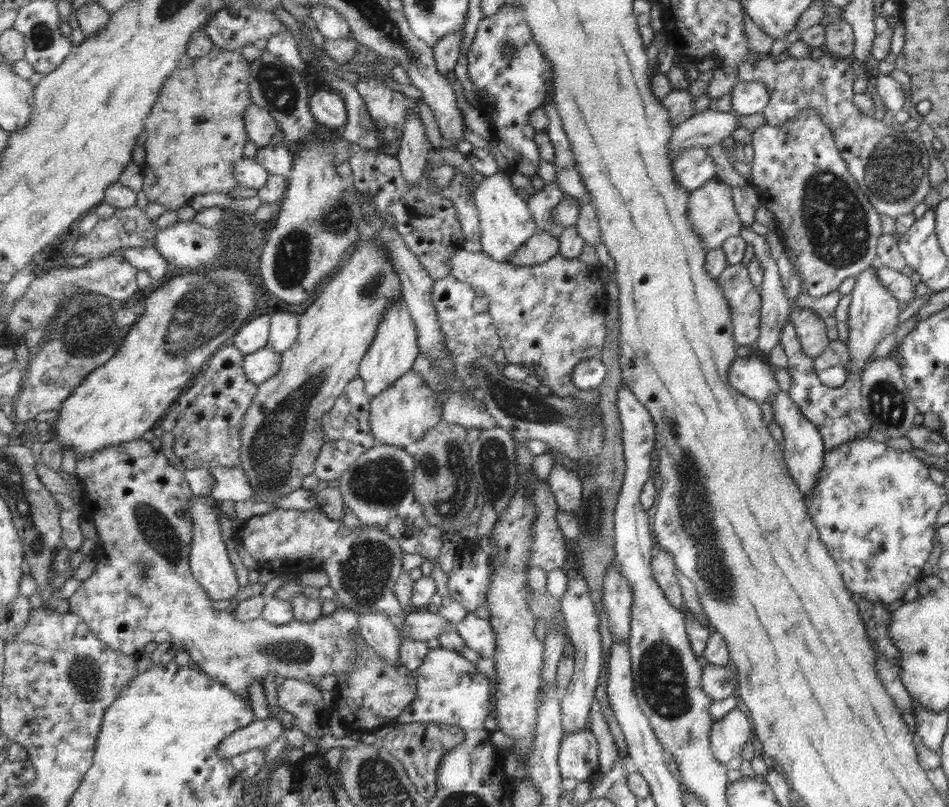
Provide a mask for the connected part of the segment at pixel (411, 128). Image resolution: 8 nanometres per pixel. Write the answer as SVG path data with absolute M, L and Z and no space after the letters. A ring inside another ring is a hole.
M418 115L407 116L405 131L398 151L401 170L410 184L418 184L427 165L427 154L433 150L425 126Z

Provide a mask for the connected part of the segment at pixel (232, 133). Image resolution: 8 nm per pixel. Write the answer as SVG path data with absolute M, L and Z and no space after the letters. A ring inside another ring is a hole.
M215 45L205 56L196 58L191 68L179 68L165 82L161 98L157 100L145 122L147 139L144 144L146 162L141 173L143 175L143 190L148 199L155 204L165 206L167 211L177 211L181 206L188 205L197 194L229 194L242 184L235 178L234 166L243 157L245 144L250 142L248 128L245 125L245 112L253 103L249 87L252 62L243 57L240 50L230 51Z

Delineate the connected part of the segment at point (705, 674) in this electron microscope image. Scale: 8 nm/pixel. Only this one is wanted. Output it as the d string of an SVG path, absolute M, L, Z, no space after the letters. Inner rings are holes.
M706 663L701 671L701 689L713 701L723 700L733 695L738 685L736 673L731 666Z

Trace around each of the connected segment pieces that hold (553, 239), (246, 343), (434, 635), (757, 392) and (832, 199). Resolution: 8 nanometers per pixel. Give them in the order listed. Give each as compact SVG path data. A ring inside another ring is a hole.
M539 231L509 258L517 266L543 264L560 253L560 240L553 231Z
M271 315L258 316L240 328L234 336L234 345L245 355L254 354L265 346L269 346Z
M411 612L405 620L403 632L399 633L401 640L433 640L438 639L447 628L456 628L455 623L449 623L443 616L433 612Z
M737 358L733 360L733 364L729 364L728 383L743 396L755 400L757 403L767 402L771 395L778 390L777 381L773 378L774 368L761 360L755 358Z
M801 109L797 111L797 117L787 121L787 123L781 126L762 125L752 133L752 140L750 142L753 147L753 158L749 165L749 177L747 181L756 189L760 205L765 206L765 209L773 214L773 220L775 221L775 228L781 236L781 241L785 250L789 251L794 256L795 268L799 272L799 279L801 280L801 288L806 290L806 293L811 298L819 298L828 292L834 291L841 280L844 278L857 276L863 272L866 268L869 268L872 264L878 262L878 256L876 255L876 240L881 235L880 221L877 212L871 207L865 195L859 190L857 183L853 180L850 172L845 166L845 161L839 156L839 151L835 147L835 141L833 141L833 135L829 128L823 125L821 117L817 115L817 111L813 109Z

